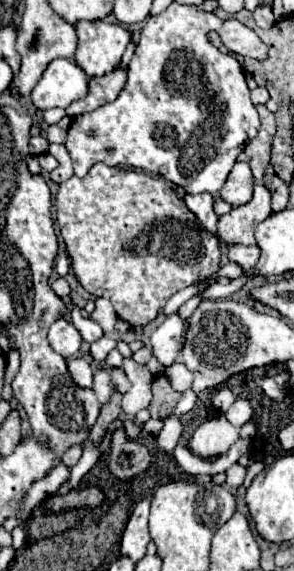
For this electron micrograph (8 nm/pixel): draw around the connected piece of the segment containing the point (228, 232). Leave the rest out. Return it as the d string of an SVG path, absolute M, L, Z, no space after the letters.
M255 184L253 200L233 208L229 214L221 216L217 222L219 240L227 246L245 244L253 246L255 226L271 214L271 194L263 184Z

